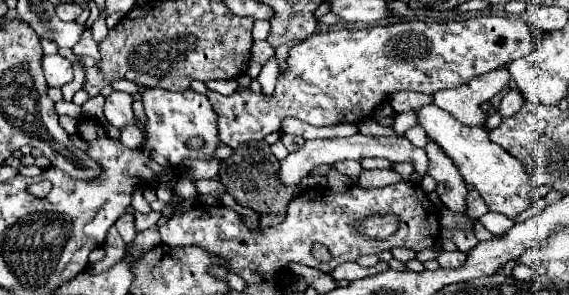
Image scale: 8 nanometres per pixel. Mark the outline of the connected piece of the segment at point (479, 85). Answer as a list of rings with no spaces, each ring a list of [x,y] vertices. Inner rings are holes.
[[[501,67],[495,73],[485,73],[483,77],[471,79],[459,89],[441,89],[439,93],[433,93],[433,103],[449,111],[455,119],[459,119],[465,125],[483,125],[487,115],[479,109],[479,105],[483,101],[489,101],[503,87],[507,87],[509,81],[509,69]]]

